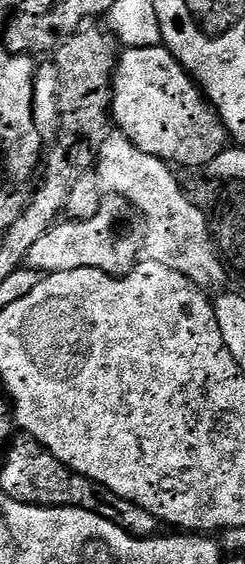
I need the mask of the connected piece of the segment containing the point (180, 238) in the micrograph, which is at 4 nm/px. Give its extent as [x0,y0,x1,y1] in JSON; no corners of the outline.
[96,135,227,291]

